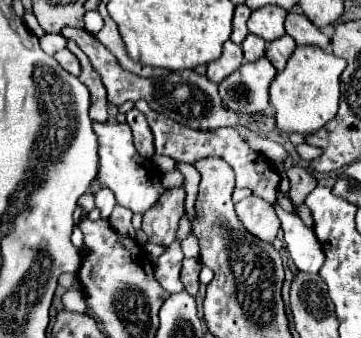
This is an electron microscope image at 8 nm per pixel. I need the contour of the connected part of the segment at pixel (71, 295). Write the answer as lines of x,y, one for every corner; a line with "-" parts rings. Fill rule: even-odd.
73,288
66,291
62,296
62,303
65,310
71,312
85,313
87,310
83,294

